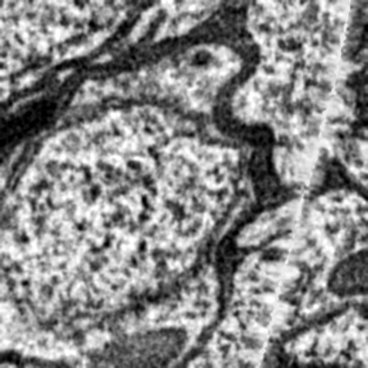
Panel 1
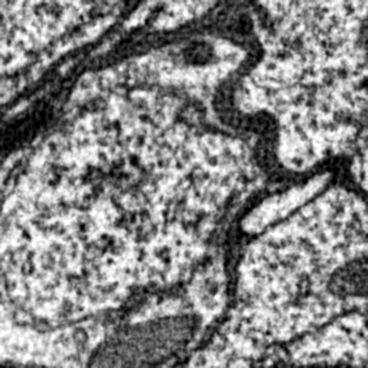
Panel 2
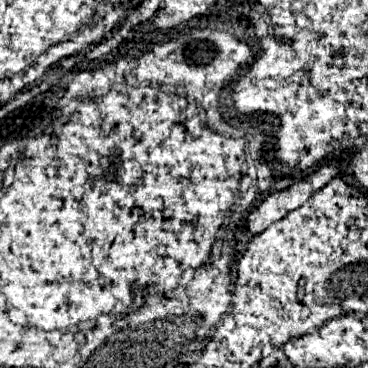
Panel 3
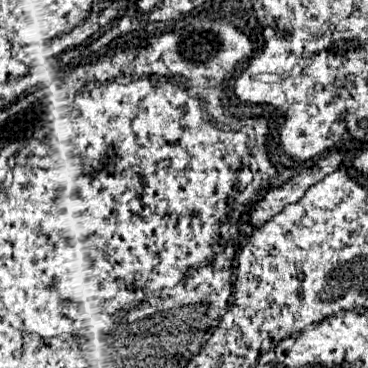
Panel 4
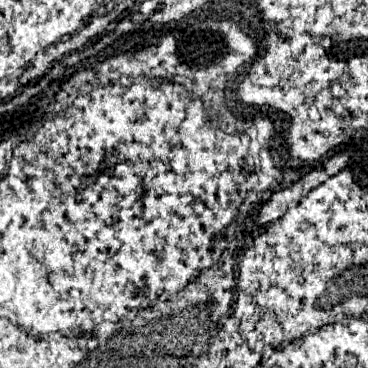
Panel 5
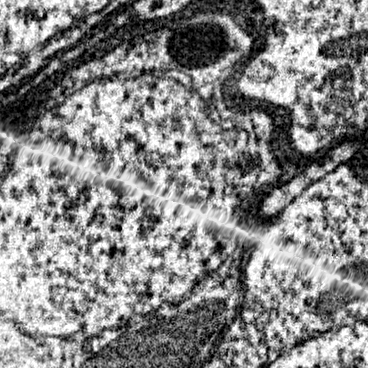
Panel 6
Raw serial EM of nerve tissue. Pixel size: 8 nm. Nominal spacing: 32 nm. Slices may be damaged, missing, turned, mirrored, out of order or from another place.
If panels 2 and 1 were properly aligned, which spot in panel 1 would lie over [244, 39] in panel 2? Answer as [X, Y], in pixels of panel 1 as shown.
[244, 41]

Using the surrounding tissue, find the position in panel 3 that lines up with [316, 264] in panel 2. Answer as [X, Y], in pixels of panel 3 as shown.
[314, 264]

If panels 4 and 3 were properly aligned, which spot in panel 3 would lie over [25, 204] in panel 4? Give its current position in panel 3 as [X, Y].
[24, 199]

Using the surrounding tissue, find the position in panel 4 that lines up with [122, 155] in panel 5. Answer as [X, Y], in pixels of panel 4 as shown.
[121, 150]

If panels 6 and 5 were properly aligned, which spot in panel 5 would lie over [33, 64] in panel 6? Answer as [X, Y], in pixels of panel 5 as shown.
[37, 66]

